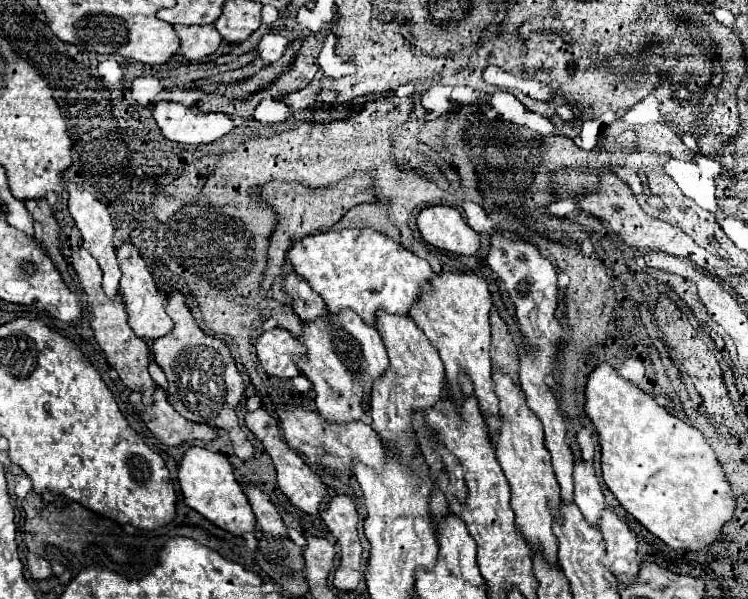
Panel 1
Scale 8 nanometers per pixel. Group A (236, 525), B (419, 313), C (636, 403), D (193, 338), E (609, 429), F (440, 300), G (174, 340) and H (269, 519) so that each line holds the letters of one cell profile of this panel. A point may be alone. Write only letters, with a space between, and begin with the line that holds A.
A
B F
C E
D G
H

